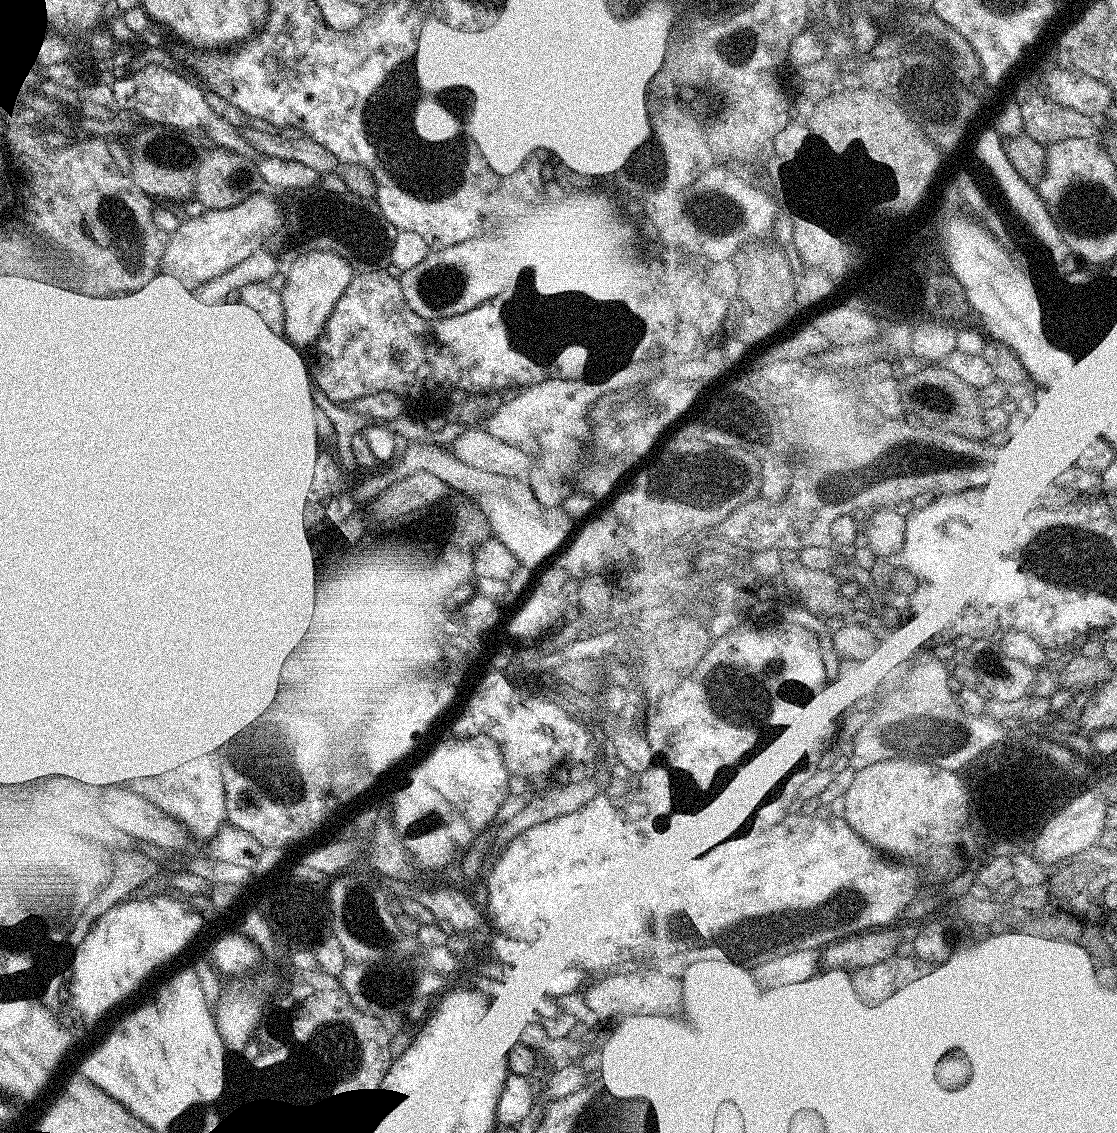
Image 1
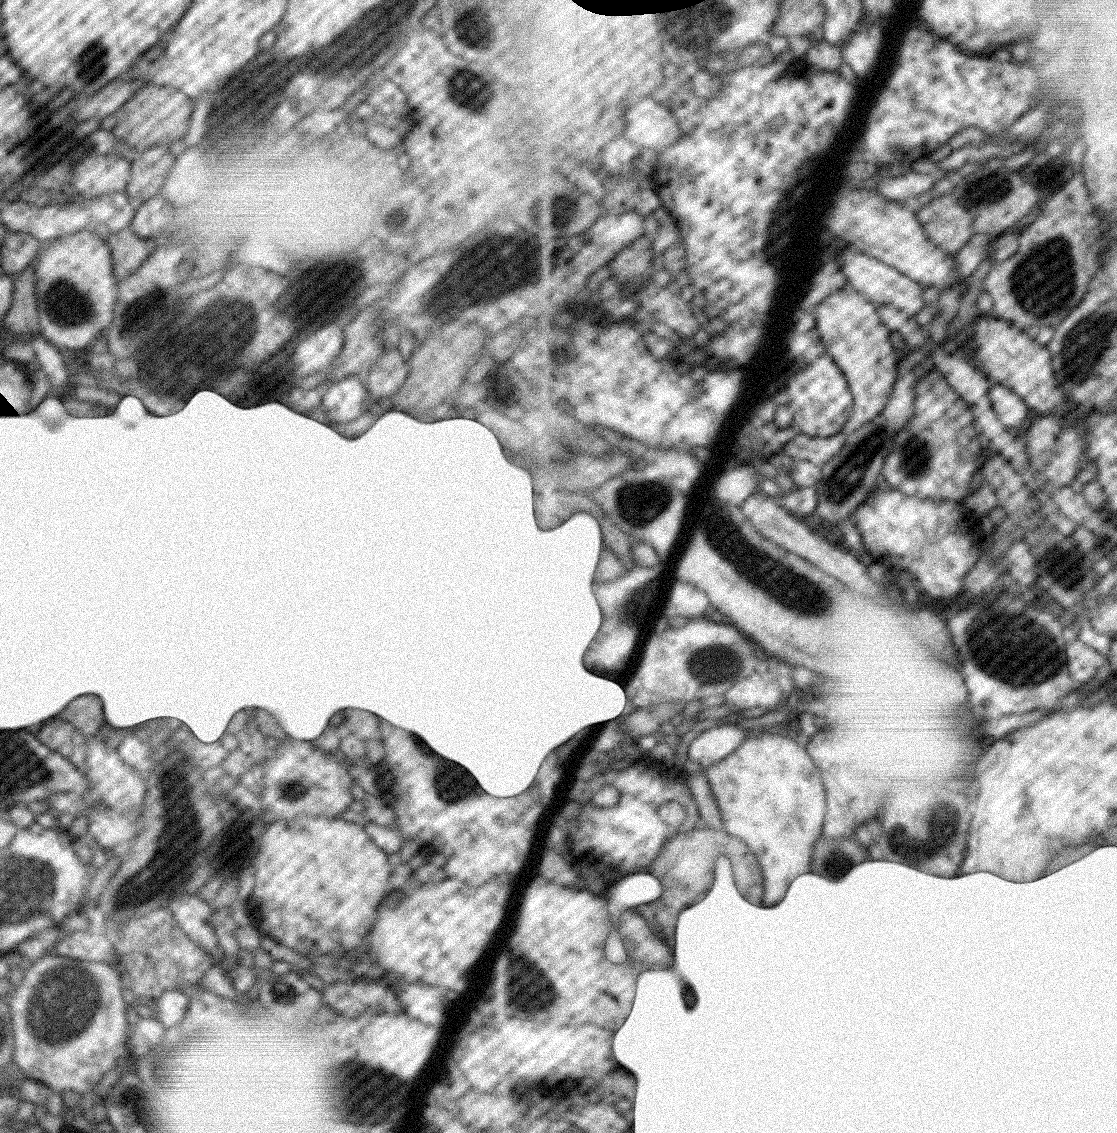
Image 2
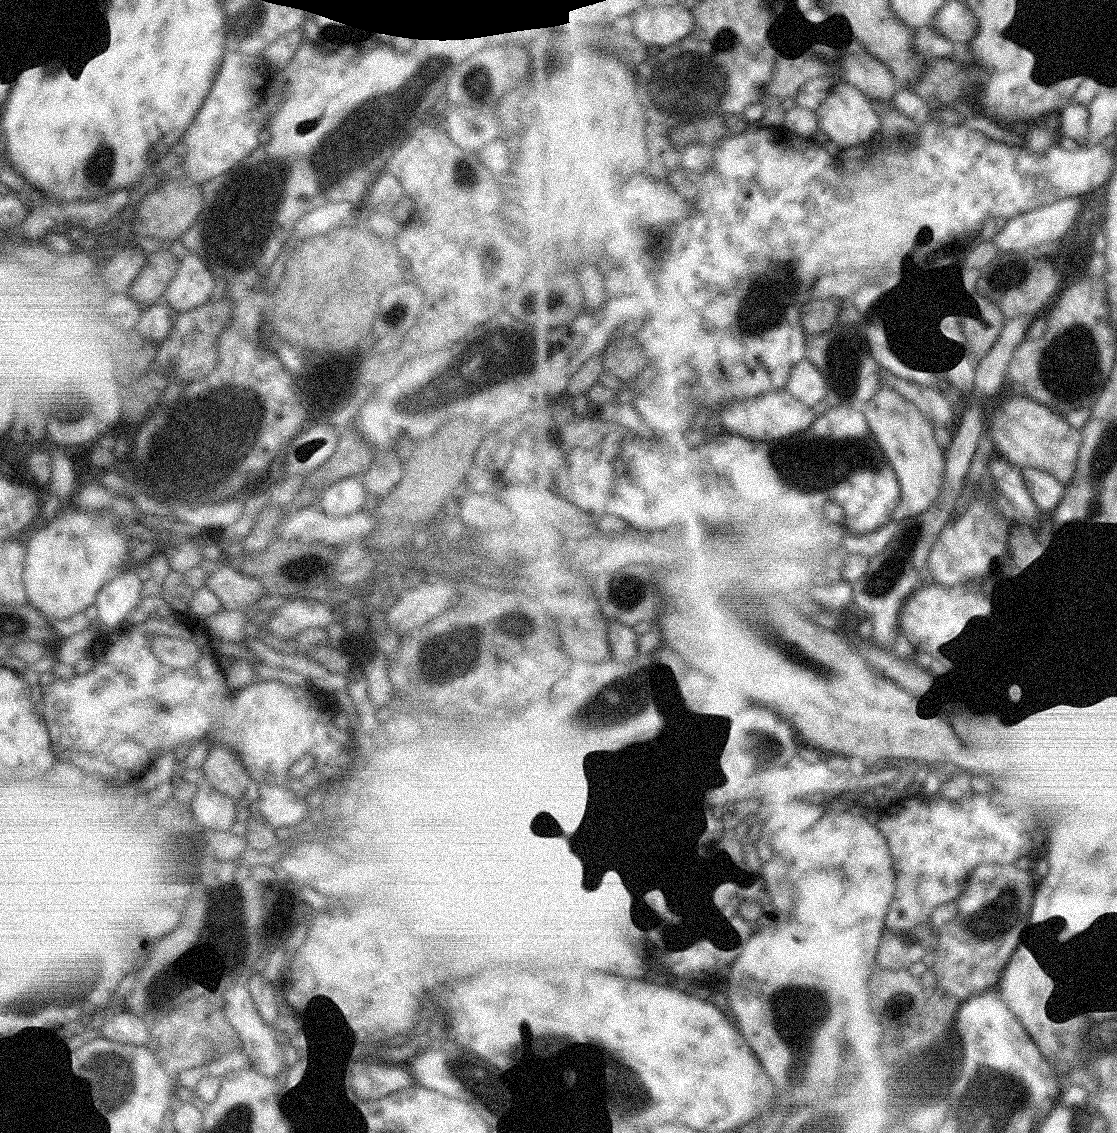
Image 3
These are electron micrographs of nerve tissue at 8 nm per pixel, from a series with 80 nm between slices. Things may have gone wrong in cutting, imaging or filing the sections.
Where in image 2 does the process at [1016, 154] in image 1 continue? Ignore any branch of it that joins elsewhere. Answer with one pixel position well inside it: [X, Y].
[127, 253]

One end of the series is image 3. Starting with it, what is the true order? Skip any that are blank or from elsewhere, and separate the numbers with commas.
3, 2, 1

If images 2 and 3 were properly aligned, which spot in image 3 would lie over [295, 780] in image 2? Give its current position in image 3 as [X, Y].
[297, 870]

